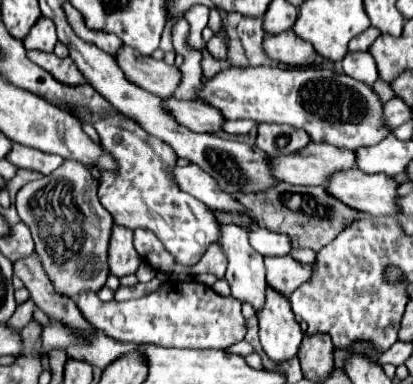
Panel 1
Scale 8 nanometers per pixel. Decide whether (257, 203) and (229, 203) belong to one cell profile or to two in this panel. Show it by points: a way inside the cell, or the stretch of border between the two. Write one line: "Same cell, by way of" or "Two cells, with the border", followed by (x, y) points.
Two cells, with the border (235, 196), (236, 199), (240, 201), (240, 203), (244, 205), (246, 209), (248, 209), (248, 211)

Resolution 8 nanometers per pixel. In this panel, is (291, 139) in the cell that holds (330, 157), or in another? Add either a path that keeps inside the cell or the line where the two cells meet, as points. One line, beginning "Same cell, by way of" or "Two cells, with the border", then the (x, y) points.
Two cells, with the border (270, 157), (293, 154), (293, 152), (298, 152), (299, 150), (301, 150), (301, 148), (305, 148), (305, 146), (308, 146), (312, 141)

